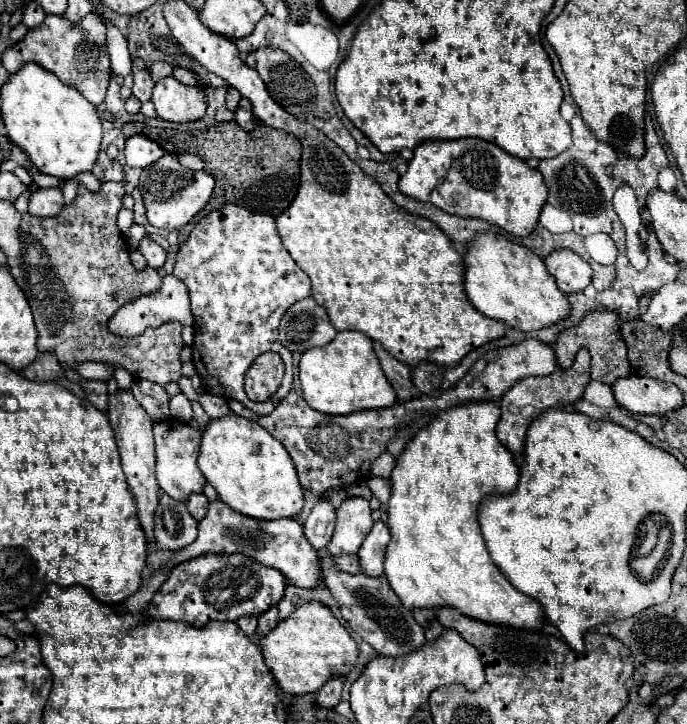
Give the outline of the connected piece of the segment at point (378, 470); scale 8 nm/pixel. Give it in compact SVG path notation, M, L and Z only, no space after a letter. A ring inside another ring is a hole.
M385 452L385 454L381 454L381 456L371 464L371 474L373 474L373 476L381 476L381 478L389 478L391 472L393 472L393 468L395 468L395 464L397 464L397 458L391 456L389 452Z

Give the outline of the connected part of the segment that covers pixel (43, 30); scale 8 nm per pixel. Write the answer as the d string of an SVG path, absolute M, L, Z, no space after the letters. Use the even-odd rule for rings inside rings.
M91 12L81 24L69 24L63 16L47 16L41 28L31 30L25 40L21 40L13 48L7 48L3 54L3 66L7 68L9 74L19 72L29 62L35 62L41 68L53 72L63 84L73 86L93 106L99 106L105 98L109 78L111 78L103 20L95 12ZM35 34L43 36L43 40L35 40L33 38Z

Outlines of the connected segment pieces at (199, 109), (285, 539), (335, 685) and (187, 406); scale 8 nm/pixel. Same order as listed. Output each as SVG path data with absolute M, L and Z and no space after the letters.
M173 76L161 80L153 88L153 98L157 116L161 120L185 124L195 122L205 116L205 94L197 86L185 86Z
M215 500L209 504L207 516L199 522L197 540L193 544L185 546L183 550L175 552L175 556L169 558L163 564L163 568L169 570L169 568L181 564L183 560L189 560L189 558L195 558L201 554L235 554L235 552L251 556L261 564L283 572L287 576L287 580L291 580L291 584L295 584L299 588L313 590L321 584L321 578L323 578L321 576L321 556L317 550L311 548L311 544L303 536L303 528L297 520L293 520L293 518L273 520L273 522L253 520L249 516L241 516L239 512L233 512L221 500Z
M333 678L317 692L317 704L323 708L335 708L341 700L341 692L343 692L343 680Z
M183 392L175 394L169 400L169 409L171 416L175 416L176 419L191 422L191 402L187 400L187 396Z

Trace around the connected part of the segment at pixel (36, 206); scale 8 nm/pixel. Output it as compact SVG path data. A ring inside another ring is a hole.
M59 188L33 190L29 196L29 214L39 218L49 218L63 208L63 194Z

